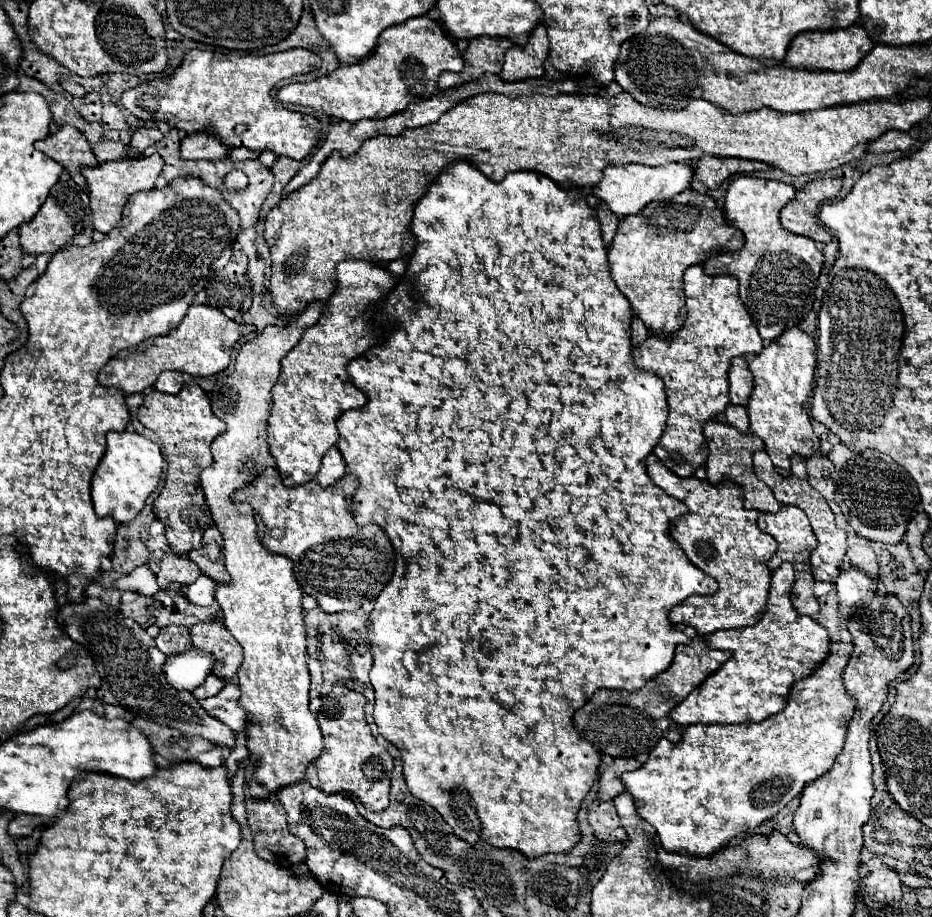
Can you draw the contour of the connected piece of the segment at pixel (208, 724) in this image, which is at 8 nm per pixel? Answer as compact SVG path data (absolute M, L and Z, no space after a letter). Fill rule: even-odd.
M86 598L78 604L68 604L62 608L60 622L66 628L66 634L88 648L94 656L96 668L102 676L102 686L98 688L98 700L102 704L122 706L134 716L154 720L158 724L170 724L170 728L178 728L188 736L202 736L216 746L234 748L234 732L226 728L226 724L206 716L202 706L190 692L180 692L162 678L162 664L166 662L166 654L156 648L156 642L142 630L134 620L120 614L118 608L104 604L98 598ZM104 624L110 624L104 630Z

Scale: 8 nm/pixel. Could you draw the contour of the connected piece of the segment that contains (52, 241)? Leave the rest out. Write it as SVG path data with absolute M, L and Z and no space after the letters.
M40 208L40 212L26 224L20 226L20 246L26 254L50 254L54 256L76 234L76 226L72 218L60 210Z

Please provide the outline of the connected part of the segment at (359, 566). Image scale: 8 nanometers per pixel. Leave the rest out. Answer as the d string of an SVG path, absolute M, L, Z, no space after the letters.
M272 466L260 472L260 476L256 476L256 480L250 482L246 488L240 488L232 494L234 502L248 502L254 508L258 534L264 546L270 552L288 556L294 562L294 572L300 588L306 594L314 596L320 608L330 614L344 610L354 612L362 606L362 602L374 602L394 572L394 548L386 532L376 524L358 526L354 522L354 516L350 512L350 500L356 488L358 478L352 474L344 474L336 484L328 488L322 488L316 480L310 480L296 488L288 488L282 484L278 468Z

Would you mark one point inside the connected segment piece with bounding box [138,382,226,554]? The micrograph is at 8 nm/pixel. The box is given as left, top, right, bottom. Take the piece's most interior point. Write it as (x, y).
(186, 426)

